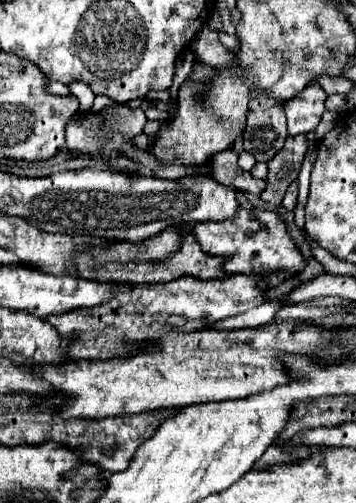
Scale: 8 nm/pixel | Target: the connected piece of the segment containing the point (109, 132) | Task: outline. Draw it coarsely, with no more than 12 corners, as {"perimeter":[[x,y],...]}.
{"perimeter":[[108,107],[102,123],[66,127],[66,147],[118,157],[148,121],[140,107]]}

